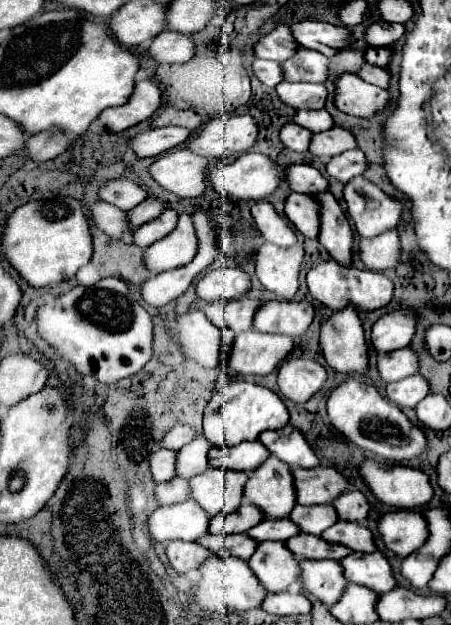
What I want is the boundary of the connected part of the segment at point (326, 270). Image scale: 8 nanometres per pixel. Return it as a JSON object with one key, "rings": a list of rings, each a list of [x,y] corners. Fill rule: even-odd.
{"rings":[[[333,259],[315,265],[307,273],[307,287],[315,299],[325,303],[333,311],[345,309],[349,305],[355,307],[357,311],[375,311],[375,309],[387,307],[393,299],[393,281],[389,277],[385,277],[383,273],[369,271],[369,269],[341,267]]]}

